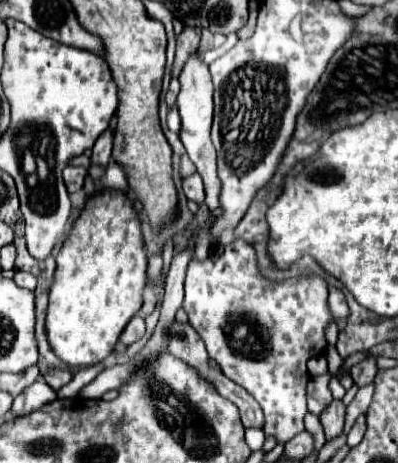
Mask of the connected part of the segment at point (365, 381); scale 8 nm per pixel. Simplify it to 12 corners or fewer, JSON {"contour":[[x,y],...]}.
{"contour":[[364,358],[350,368],[358,388],[374,380],[376,358]]}

